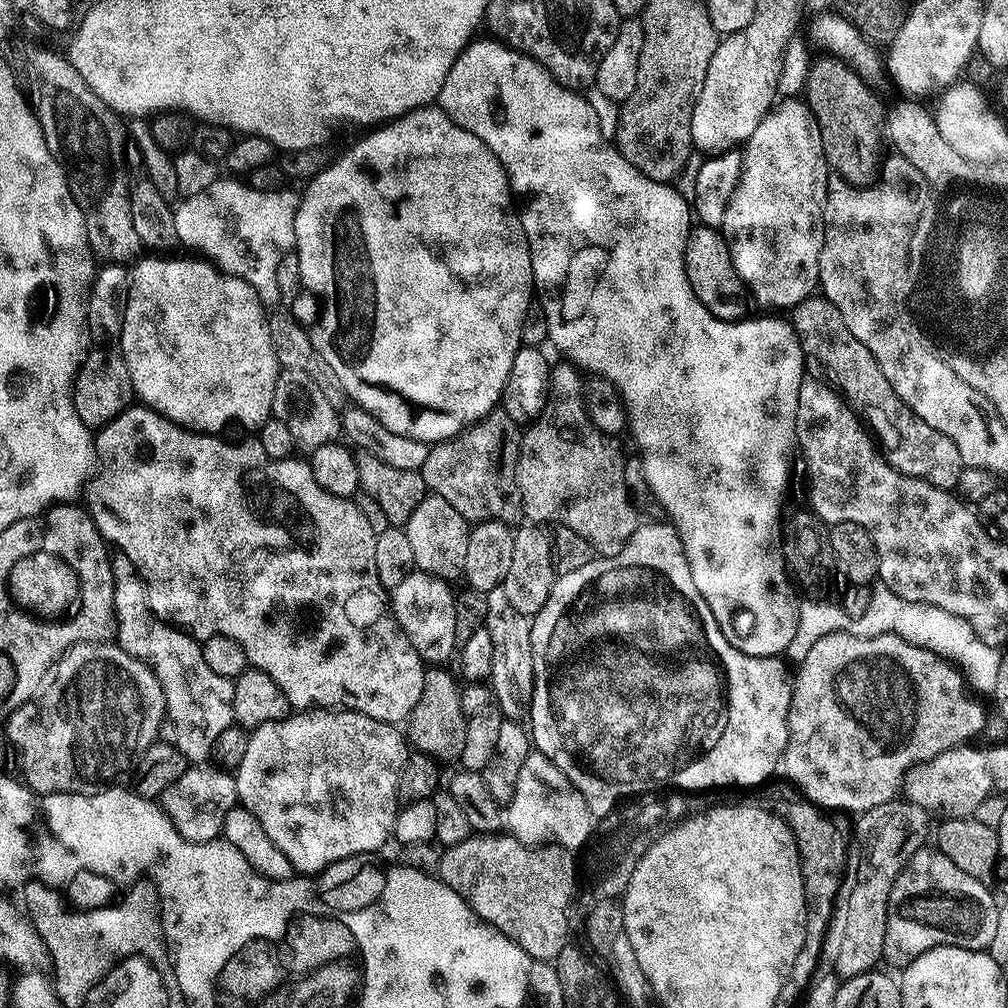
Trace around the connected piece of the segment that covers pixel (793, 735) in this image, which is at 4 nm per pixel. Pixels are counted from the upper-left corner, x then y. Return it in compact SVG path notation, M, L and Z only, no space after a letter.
M831 632L814 646L810 646L810 654L806 654L804 660L799 661L794 672L794 685L792 687L792 702L788 711L788 746L784 751L782 772L785 772L798 787L803 795L812 803L820 805L825 810L841 808L844 812L861 814L883 803L890 803L901 795L905 783L905 777L912 768L918 767L927 760L933 760L938 754L942 754L951 748L967 745L984 728L988 716L984 708L975 700L977 697L970 691L970 685L965 673L952 660L942 657L937 652L928 648L919 648L893 632L887 632L881 636L855 636L849 632Z

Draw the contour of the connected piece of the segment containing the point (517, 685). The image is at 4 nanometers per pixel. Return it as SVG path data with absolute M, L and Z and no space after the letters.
M503 587L491 588L486 595L488 601L484 627L487 628L490 638L494 641L494 670L491 674L494 696L509 713L516 714L519 708L527 709L533 701L532 621L529 616L518 614L518 610L510 606L510 598L506 598Z

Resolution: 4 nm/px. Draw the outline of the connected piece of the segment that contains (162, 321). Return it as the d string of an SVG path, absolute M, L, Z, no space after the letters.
M148 254L145 260L137 259L131 265L128 273L128 291L124 297L124 317L122 318L122 330L118 337L118 351L120 357L126 362L126 370L130 370L130 382L132 383L135 399L143 407L153 408L155 412L177 424L179 428L189 428L192 432L220 434L225 431L223 428L227 424L232 423L241 424L244 428L259 430L272 416L274 386L278 382L281 367L278 358L274 354L274 342L270 342L269 313L259 300L256 288L250 282L246 282L242 278L233 276L231 273L217 267L210 259L163 260L160 256L163 255Z

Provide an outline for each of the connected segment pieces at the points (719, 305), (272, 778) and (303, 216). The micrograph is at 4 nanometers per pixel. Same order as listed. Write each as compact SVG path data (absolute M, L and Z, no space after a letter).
M703 226L693 227L691 234L686 238L684 265L690 290L694 290L698 302L702 302L702 306L706 306L710 314L714 314L719 320L734 321L745 315L746 289L732 265L728 242L724 238L723 231Z
M304 710L299 713L299 716L300 720L289 718L278 722L266 722L266 726L251 729L248 738L250 746L242 758L242 766L234 770L236 795L243 808L250 810L250 814L254 814L258 822L262 822L262 830L266 830L267 836L274 841L274 846L278 846L278 850L282 850L282 854L290 858L293 869L300 874L315 874L324 871L329 864L337 864L339 860L360 858L363 852L368 852L371 848L380 848L387 840L390 840L390 833L398 811L398 773L404 765L406 740L403 735L396 736L395 727L381 720L369 720L361 712Z
M438 106L415 108L412 112L407 112L405 116L398 116L395 120L385 123L383 126L373 127L369 132L372 133L369 136L362 137L353 148L346 149L337 160L335 157L318 175L307 181L305 188L308 189L305 192L303 190L300 196L300 204L294 218L294 234L296 235L294 251L298 254L298 266L302 266L302 282L305 289L309 293L312 291L320 299L320 321L314 326L311 325L310 335L318 354L322 354L322 358L326 358L326 366L330 366L330 370L334 370L338 382L344 387L345 397L355 407L364 408L370 414L374 414L374 418L378 418L378 422L382 422L382 426L386 426L386 430L394 430L394 434L406 434L406 438L418 438L429 442L448 440L451 436L457 436L462 429L468 428L474 422L481 420L487 412L491 412L493 408L501 403L504 387L510 374L510 366L514 366L514 354L522 346L520 335L522 334L523 319L526 318L528 308L534 304L530 246L526 242L526 234L517 209L512 209L514 193L512 183L508 181L504 164L498 162L494 150L490 150L490 146L486 146L486 142L482 142L482 138L470 134L470 130L462 130L462 126L455 124Z

